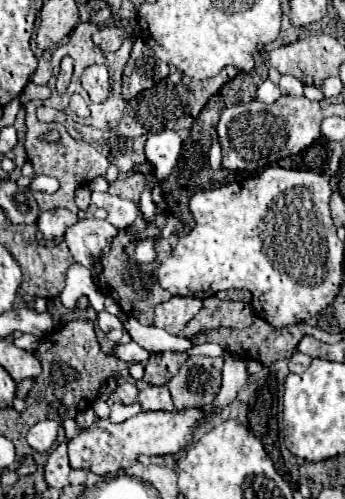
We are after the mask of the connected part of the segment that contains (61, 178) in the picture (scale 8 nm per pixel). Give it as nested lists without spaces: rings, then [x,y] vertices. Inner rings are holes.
[[[38,100],[28,102],[28,120],[32,120],[32,128],[28,130],[28,136],[26,136],[26,142],[24,142],[26,156],[28,156],[28,162],[34,166],[36,174],[54,176],[60,182],[60,188],[56,190],[56,194],[44,194],[44,192],[36,194],[36,202],[38,202],[38,206],[40,206],[42,212],[54,210],[54,208],[68,208],[70,212],[78,212],[78,208],[74,204],[74,192],[76,192],[76,188],[92,182],[98,176],[104,176],[106,170],[108,170],[108,166],[110,166],[110,162],[94,146],[88,146],[86,142],[70,138],[70,134],[64,132],[64,128],[56,128],[62,134],[62,142],[58,142],[58,144],[44,144],[40,140],[40,132],[38,130],[44,130],[44,132],[52,130],[54,124],[42,124],[42,122],[38,122],[36,108],[40,104],[44,104],[44,102],[38,102]]]

